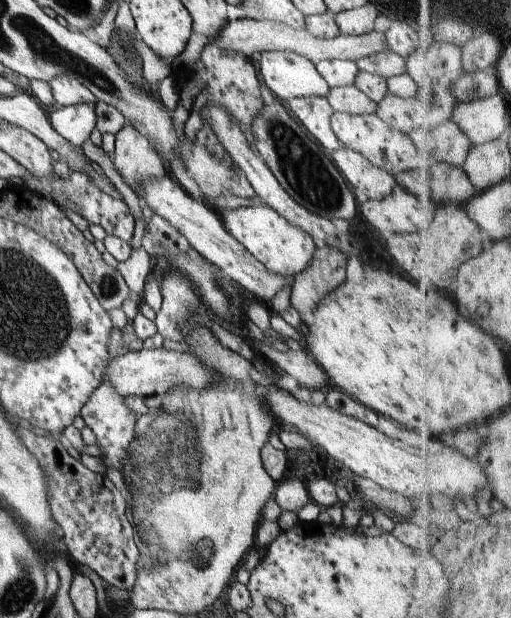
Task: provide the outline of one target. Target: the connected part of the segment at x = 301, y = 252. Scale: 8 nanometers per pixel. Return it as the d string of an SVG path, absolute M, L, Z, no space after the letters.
M266 204L253 207L239 207L235 210L219 212L225 229L245 247L267 271L281 276L293 276L308 268L312 262L315 242L310 235L281 218Z

